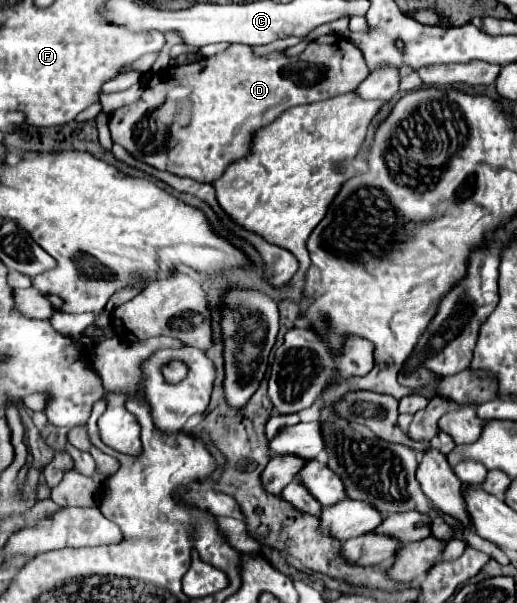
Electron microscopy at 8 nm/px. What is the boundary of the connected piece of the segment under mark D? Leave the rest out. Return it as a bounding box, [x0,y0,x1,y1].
[110,35,370,183]

